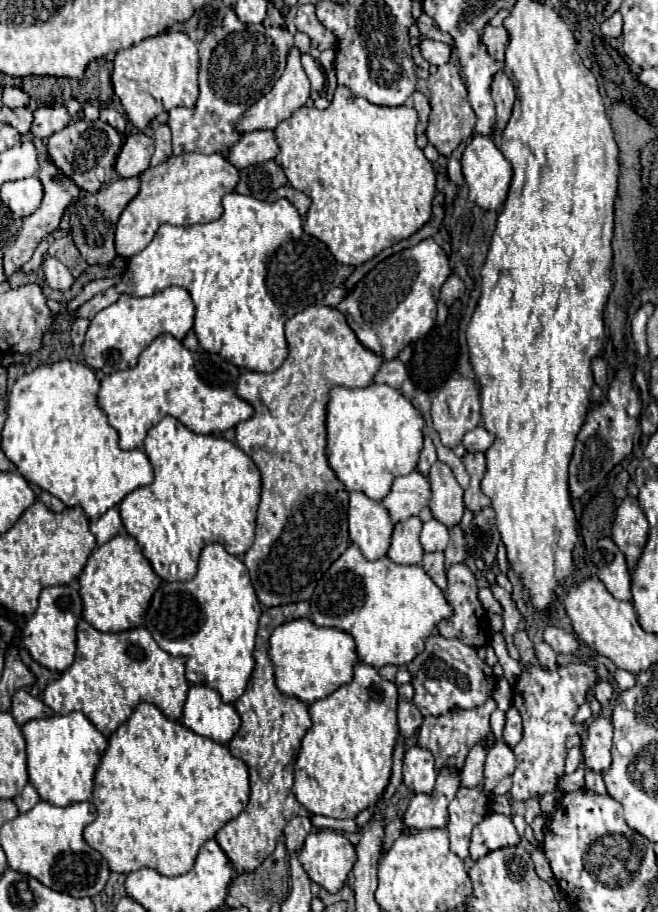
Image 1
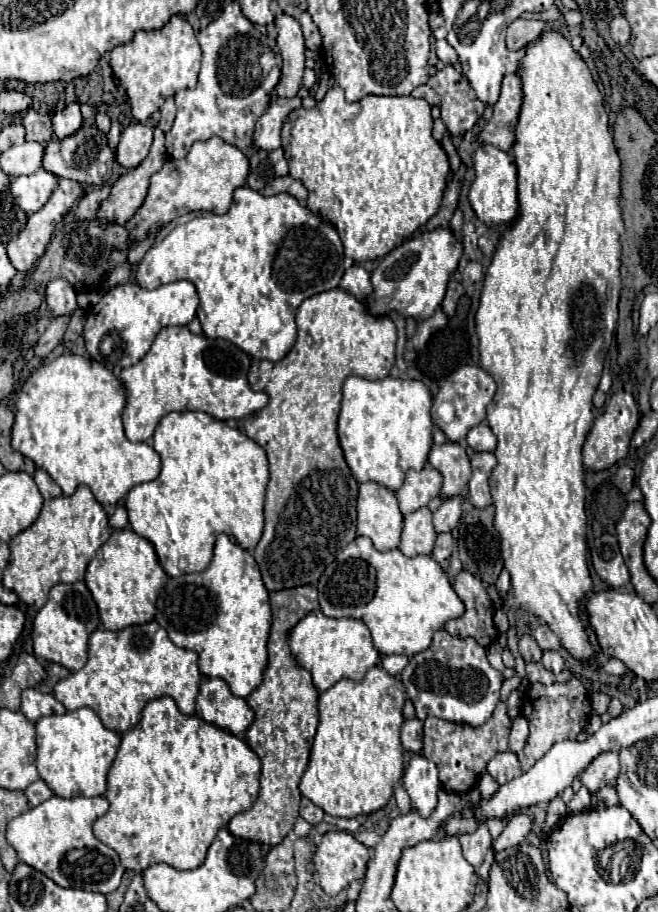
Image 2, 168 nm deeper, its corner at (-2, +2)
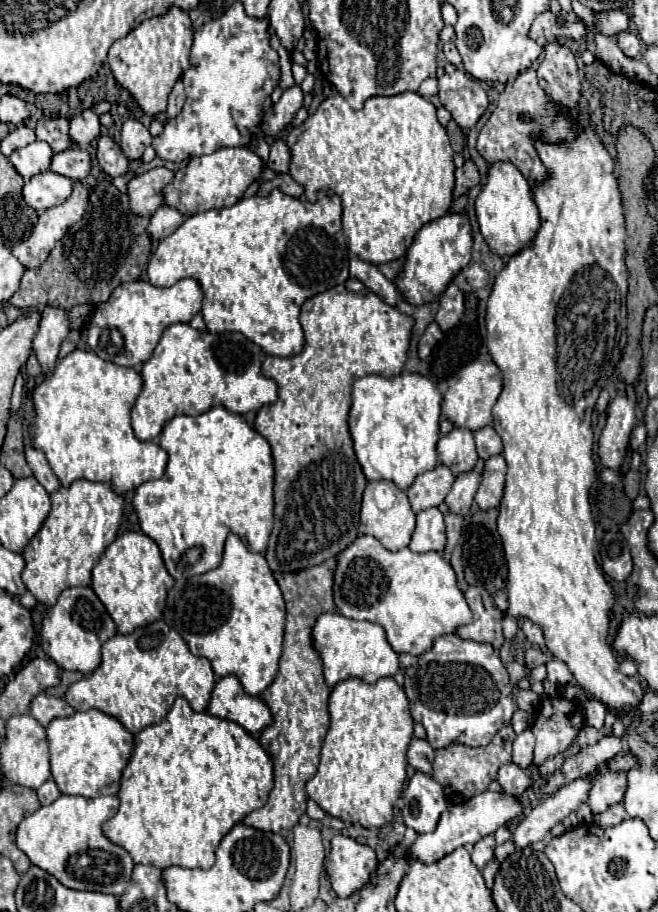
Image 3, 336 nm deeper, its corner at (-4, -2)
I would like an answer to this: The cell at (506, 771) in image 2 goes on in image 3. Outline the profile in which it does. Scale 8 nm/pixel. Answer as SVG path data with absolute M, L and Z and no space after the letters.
M509 762L509 764L503 764L499 770L497 770L497 782L501 784L501 788L509 794L521 794L529 788L529 782L531 782L531 776L527 770L519 768L517 764Z

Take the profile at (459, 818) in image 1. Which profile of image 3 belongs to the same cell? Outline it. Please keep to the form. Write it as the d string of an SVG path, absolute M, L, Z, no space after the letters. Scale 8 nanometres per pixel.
M479 840L475 846L473 846L473 852L471 852L471 860L473 864L483 870L483 866L493 858L493 850L495 850L495 840Z

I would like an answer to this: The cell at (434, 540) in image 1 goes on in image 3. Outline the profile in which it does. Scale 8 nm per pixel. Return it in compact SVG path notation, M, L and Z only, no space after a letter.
M483 460L477 462L477 466L475 466L473 472L457 476L453 488L449 490L449 494L445 498L445 504L447 504L449 512L461 514L461 516L469 514L469 508L473 504L473 496L477 492L479 480L481 480L481 470L483 470Z

